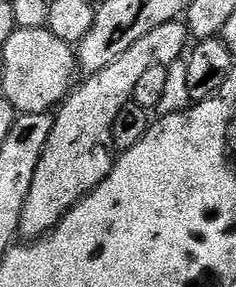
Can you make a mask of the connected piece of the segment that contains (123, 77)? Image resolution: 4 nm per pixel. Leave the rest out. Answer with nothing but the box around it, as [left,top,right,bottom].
[19,20,190,237]

